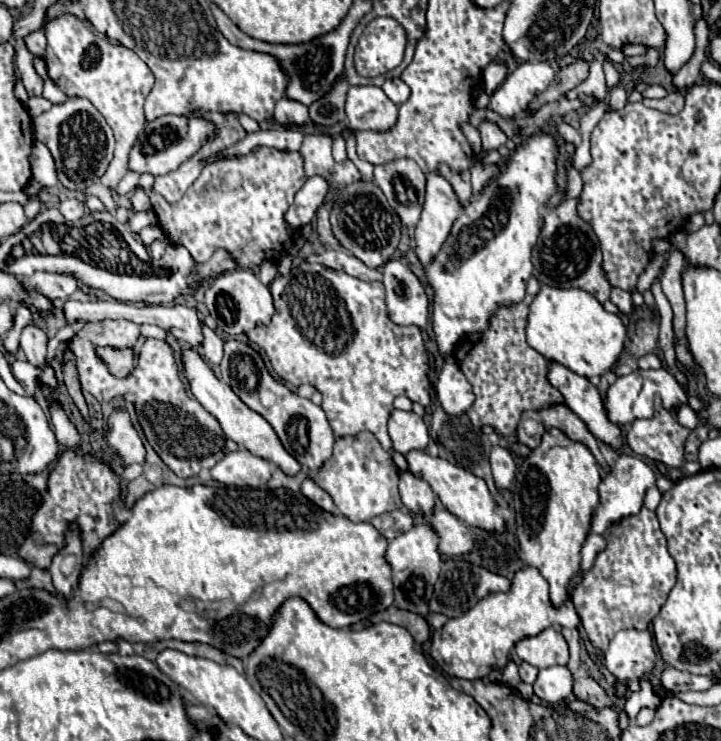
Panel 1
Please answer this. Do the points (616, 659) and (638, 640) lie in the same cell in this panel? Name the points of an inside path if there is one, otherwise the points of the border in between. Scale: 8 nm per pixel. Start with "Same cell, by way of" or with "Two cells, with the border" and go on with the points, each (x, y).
Same cell, by way of (627, 653)

